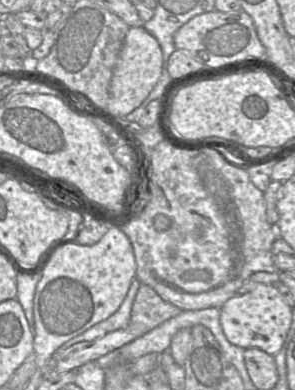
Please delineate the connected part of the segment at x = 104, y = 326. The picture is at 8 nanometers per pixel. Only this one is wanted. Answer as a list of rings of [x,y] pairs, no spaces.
[[[138,279],[133,280],[125,300],[113,315],[95,324],[82,334],[68,340],[60,348],[67,349],[78,342],[96,340],[108,333],[126,328],[130,322],[132,304],[139,286],[140,281]]]

